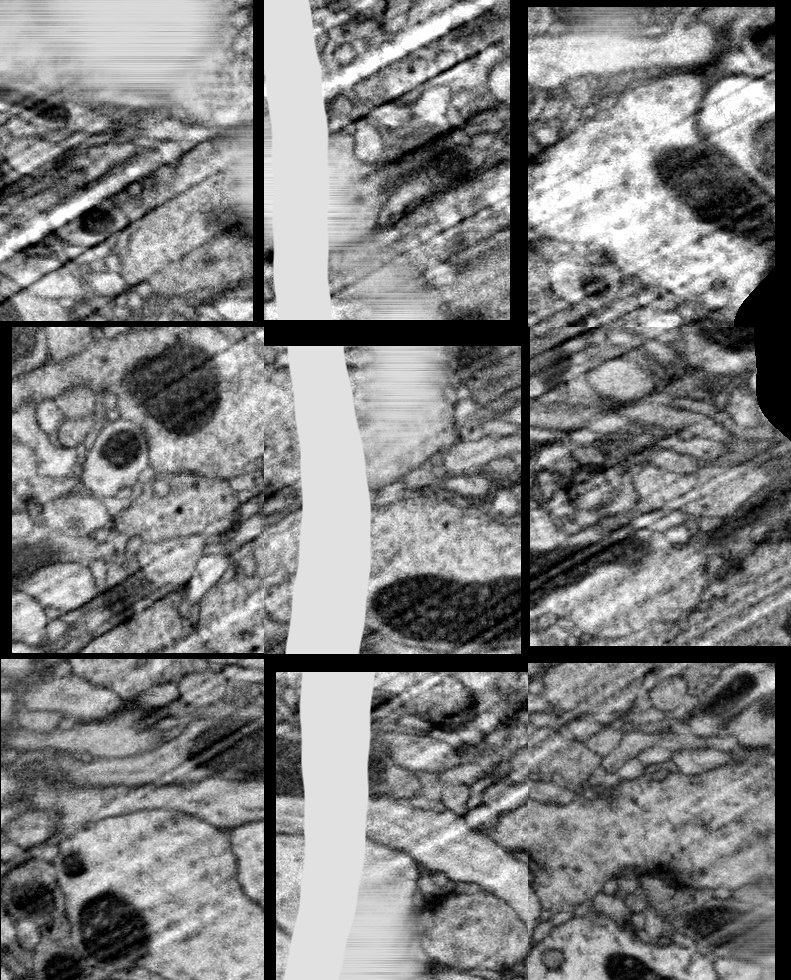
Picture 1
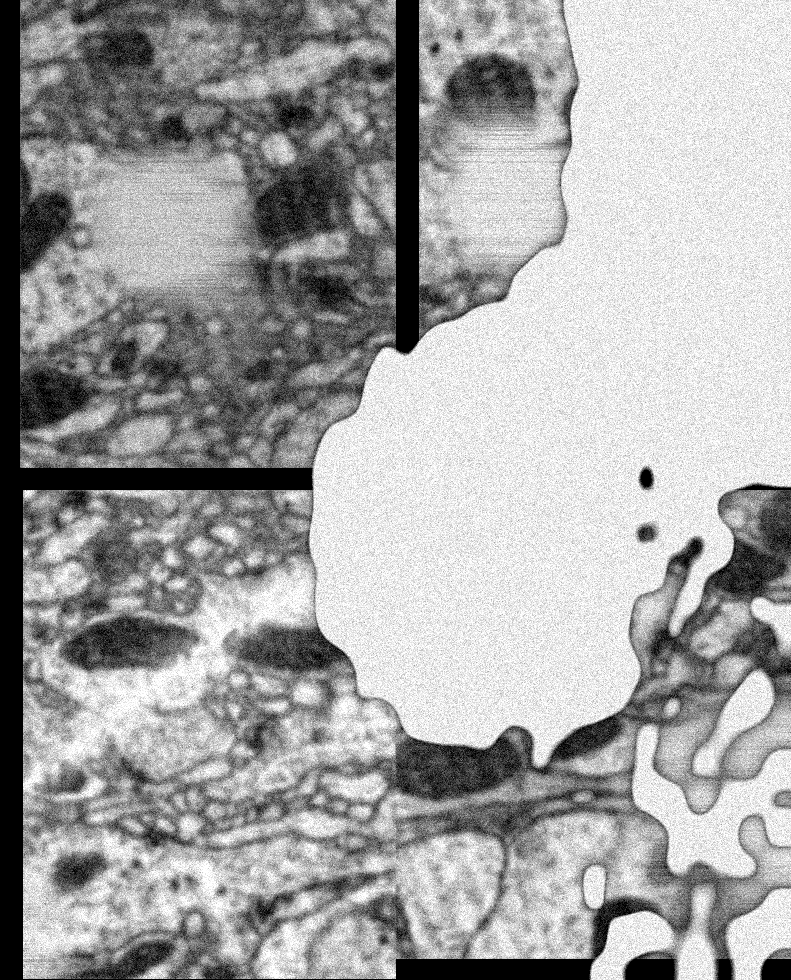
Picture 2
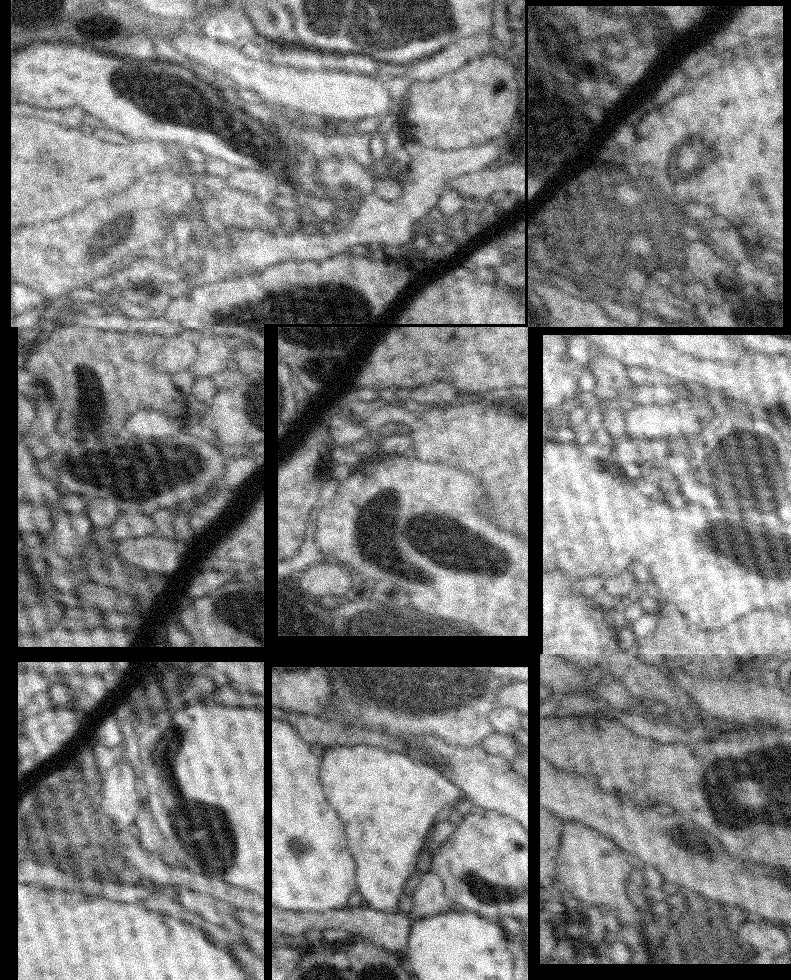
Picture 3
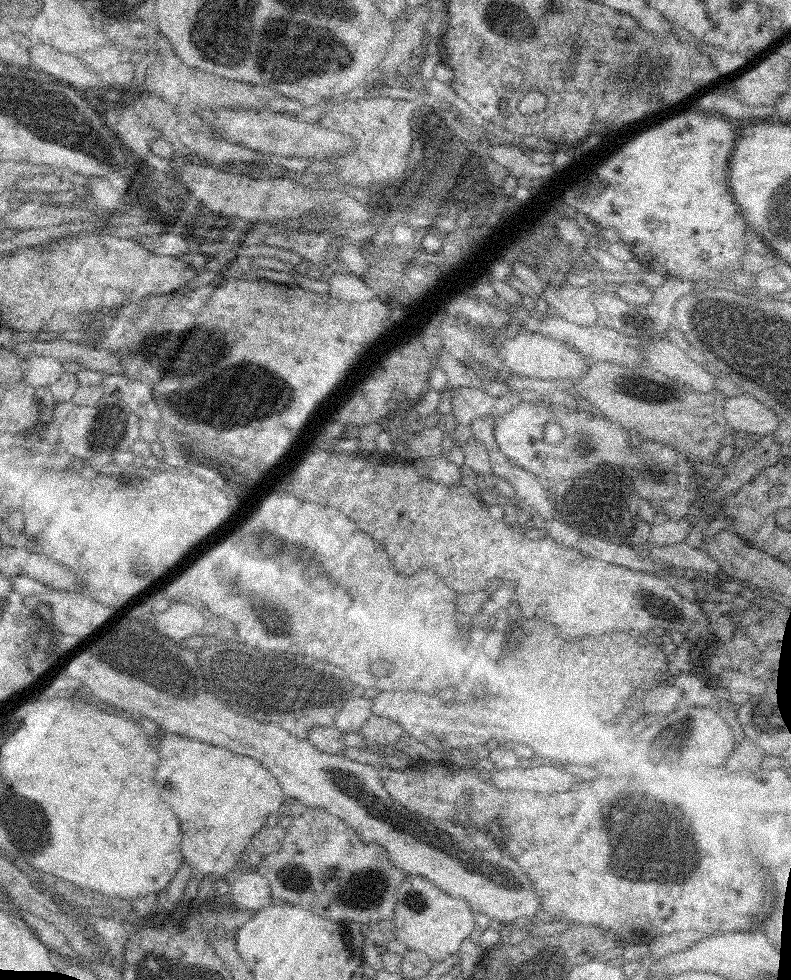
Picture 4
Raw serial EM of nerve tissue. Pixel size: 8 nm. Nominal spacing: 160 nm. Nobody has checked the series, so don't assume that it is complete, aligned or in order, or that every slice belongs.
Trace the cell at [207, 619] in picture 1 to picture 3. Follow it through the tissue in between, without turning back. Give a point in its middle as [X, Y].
[420, 525]

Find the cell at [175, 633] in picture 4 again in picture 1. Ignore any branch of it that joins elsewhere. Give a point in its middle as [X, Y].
[202, 689]

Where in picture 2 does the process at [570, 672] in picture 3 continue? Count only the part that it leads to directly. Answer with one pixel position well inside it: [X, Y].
[341, 789]

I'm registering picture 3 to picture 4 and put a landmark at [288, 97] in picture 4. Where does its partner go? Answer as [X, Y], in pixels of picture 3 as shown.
[393, 64]

